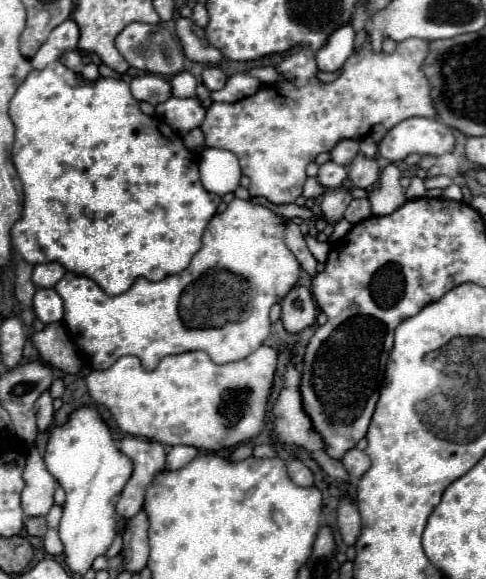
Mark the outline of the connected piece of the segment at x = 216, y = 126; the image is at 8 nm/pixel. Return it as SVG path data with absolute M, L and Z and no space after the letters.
M409 38L405 42L399 42L393 54L385 54L385 52L373 54L367 42L361 48L361 52L349 56L349 60L343 66L343 74L331 84L323 84L315 78L317 64L315 64L313 50L299 48L277 66L277 70L285 74L287 82L277 82L273 86L267 86L257 94L247 96L233 104L219 104L219 102L211 104L201 124L201 130L205 134L205 146L229 150L239 158L243 174L251 178L251 186L249 186L251 198L265 198L271 204L291 204L303 192L303 184L307 180L305 166L313 162L317 154L331 152L339 140L345 138L361 140L369 134L369 130L375 124L393 128L397 122L405 118L413 118L413 116L433 118L437 114L429 96L429 82L421 70L423 58L427 56L427 46L429 42L425 40Z

